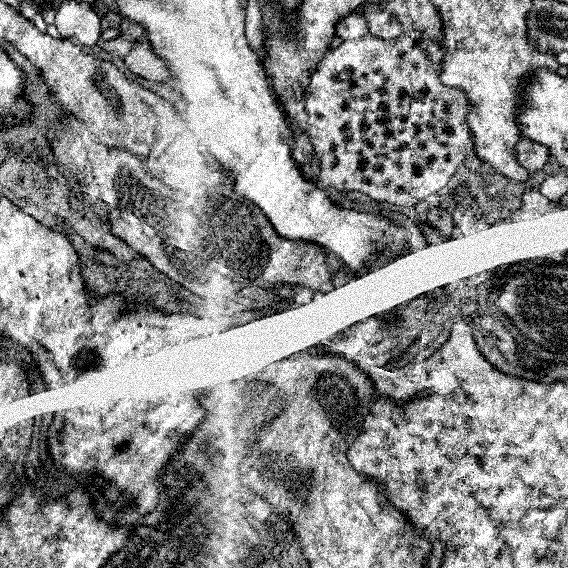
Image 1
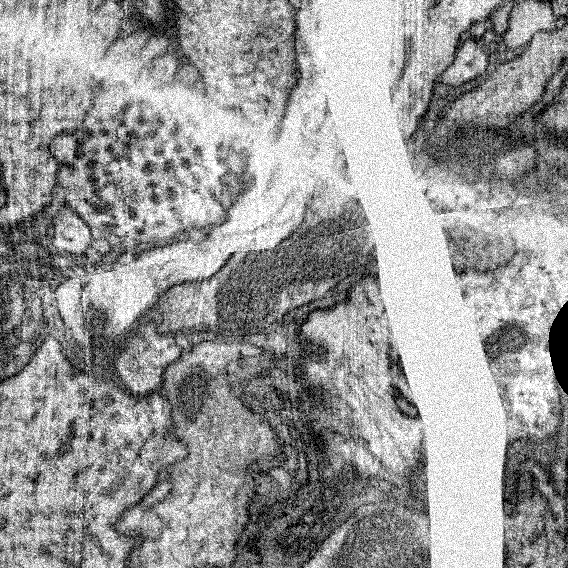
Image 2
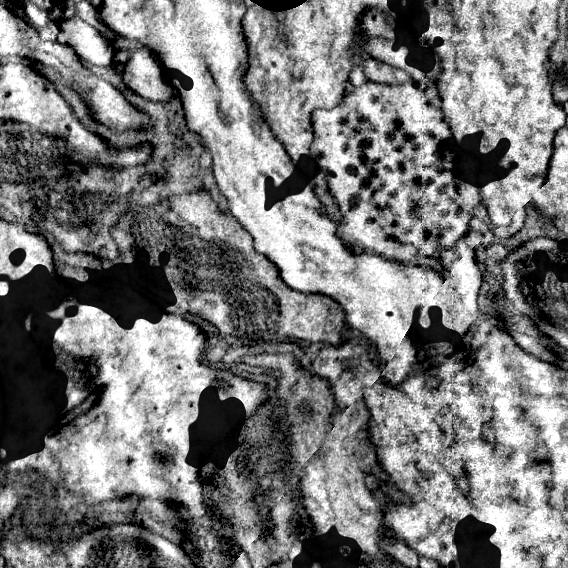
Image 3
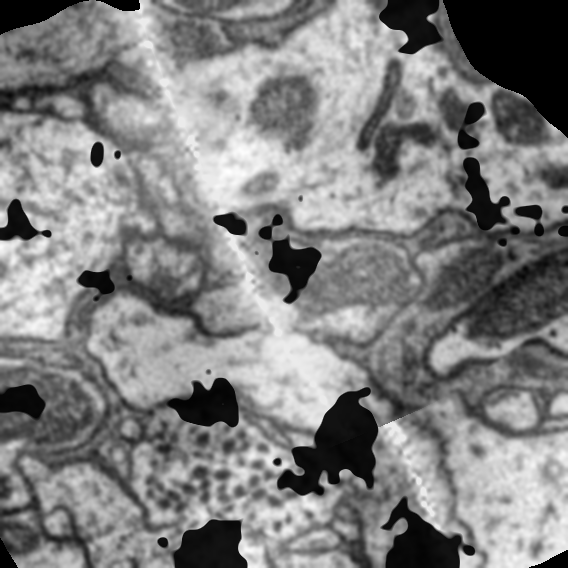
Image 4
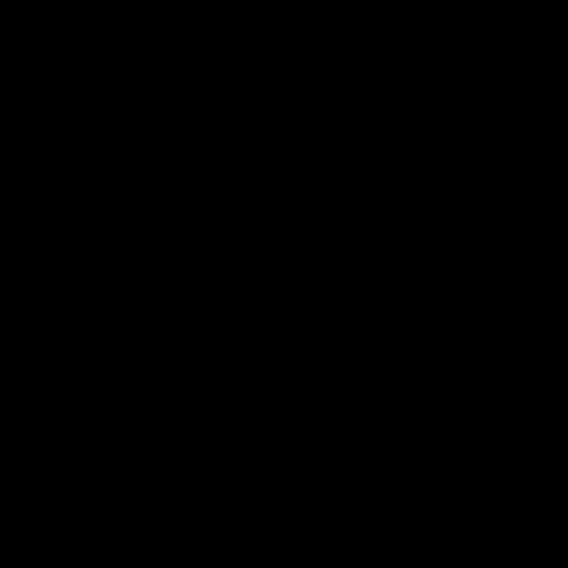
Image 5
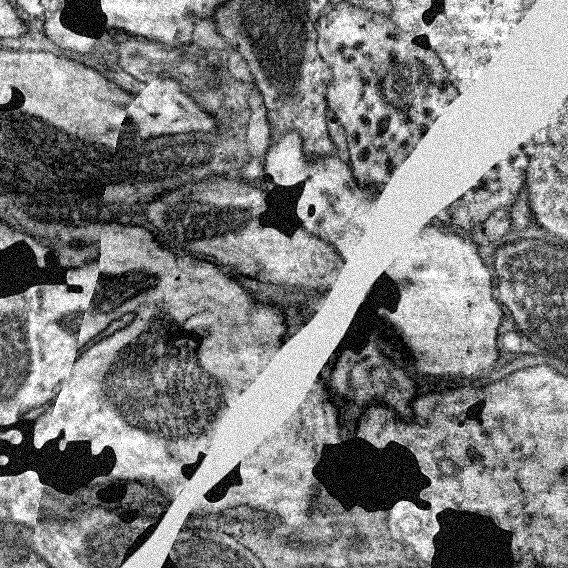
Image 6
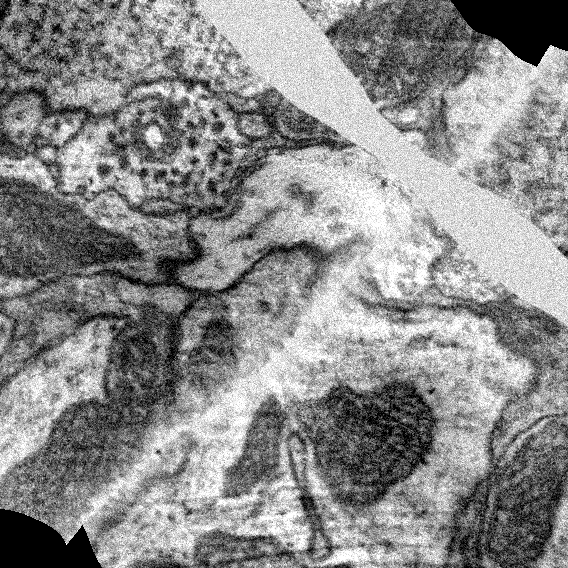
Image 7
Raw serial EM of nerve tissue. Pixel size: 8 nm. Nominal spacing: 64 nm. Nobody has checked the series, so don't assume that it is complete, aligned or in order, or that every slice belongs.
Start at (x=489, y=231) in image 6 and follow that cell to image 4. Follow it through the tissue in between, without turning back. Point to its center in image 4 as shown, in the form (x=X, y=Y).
(x=130, y=428)

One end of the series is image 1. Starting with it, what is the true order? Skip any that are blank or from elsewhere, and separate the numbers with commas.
1, 2, 3, 4, 6, 7

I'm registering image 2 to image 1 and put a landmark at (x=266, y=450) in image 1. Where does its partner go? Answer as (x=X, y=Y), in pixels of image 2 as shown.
(x=273, y=430)

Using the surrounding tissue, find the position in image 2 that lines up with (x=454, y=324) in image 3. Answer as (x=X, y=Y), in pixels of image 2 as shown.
(x=86, y=340)

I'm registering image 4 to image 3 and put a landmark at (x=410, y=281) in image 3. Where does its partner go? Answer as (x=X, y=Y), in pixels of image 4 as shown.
(x=154, y=386)

